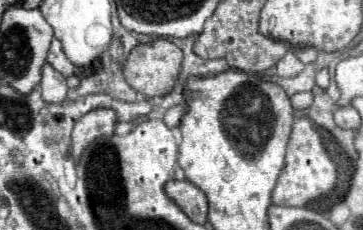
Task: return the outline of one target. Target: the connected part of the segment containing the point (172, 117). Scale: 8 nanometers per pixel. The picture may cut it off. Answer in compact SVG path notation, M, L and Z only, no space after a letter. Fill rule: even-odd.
M177 104L177 106L173 106L173 108L169 108L169 110L165 112L163 122L165 122L169 128L175 128L175 126L181 124L181 118L185 116L185 112L187 112L187 104Z

